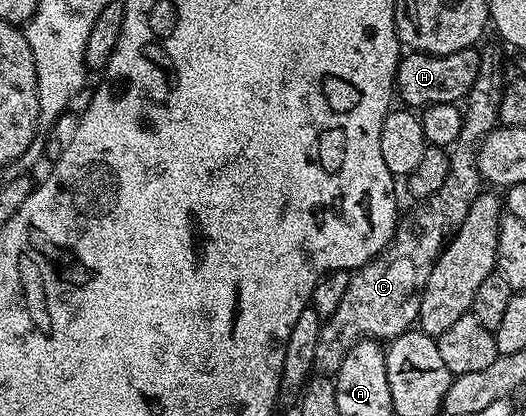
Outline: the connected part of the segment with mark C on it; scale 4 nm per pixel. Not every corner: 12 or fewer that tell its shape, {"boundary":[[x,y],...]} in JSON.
{"boundary":[[504,46],[477,51],[440,190],[350,274],[315,364],[418,322],[435,260],[483,191],[476,155],[498,128]]}

